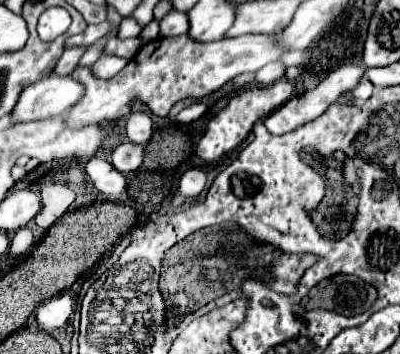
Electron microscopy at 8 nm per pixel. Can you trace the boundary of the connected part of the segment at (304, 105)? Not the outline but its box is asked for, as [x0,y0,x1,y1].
[264,64,366,136]

